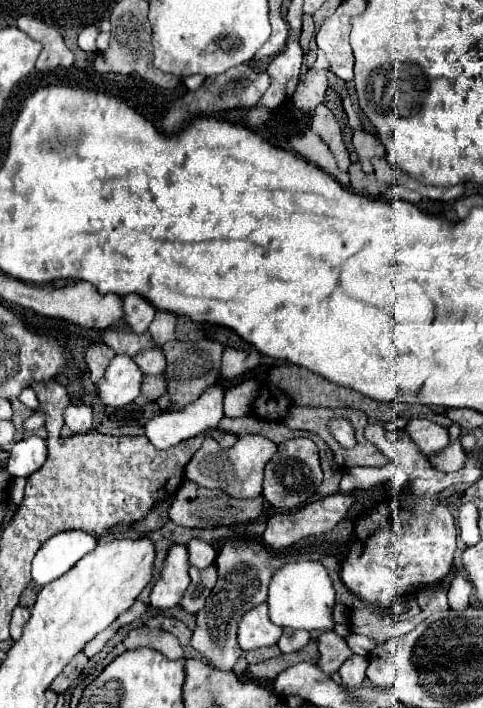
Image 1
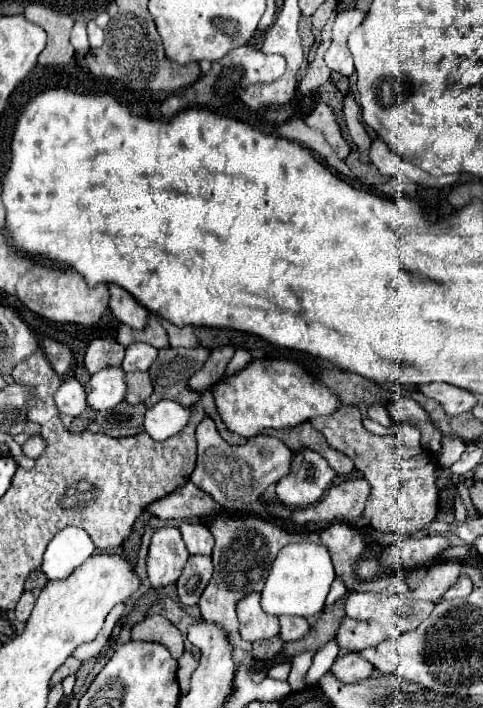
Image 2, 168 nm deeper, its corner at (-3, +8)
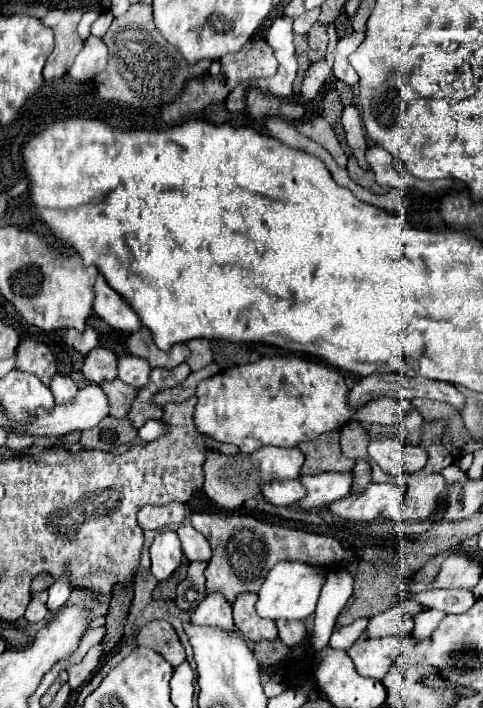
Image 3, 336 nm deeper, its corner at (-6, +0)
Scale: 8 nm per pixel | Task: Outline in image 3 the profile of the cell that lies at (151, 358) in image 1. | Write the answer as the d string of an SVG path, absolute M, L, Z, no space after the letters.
M124 355L118 359L118 377L132 387L142 389L144 385L148 385L150 371L152 367L146 363L146 359L134 355Z

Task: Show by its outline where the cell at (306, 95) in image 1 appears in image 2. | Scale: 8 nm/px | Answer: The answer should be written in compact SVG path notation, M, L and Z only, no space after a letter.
M319 45L315 59L307 65L307 73L305 73L305 77L301 79L301 83L299 83L299 91L301 91L303 95L305 95L305 93L311 93L311 91L315 91L315 89L319 89L323 83L329 81L331 69L329 69L329 67L325 65L325 61L323 61L325 49L327 49L325 45Z

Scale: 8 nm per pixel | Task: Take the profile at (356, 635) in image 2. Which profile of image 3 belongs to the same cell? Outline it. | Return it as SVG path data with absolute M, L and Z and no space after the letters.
M406 599L400 605L394 605L384 613L372 617L366 627L366 637L380 639L388 635L408 635L412 627L412 615L416 615L418 611L422 611L422 605Z

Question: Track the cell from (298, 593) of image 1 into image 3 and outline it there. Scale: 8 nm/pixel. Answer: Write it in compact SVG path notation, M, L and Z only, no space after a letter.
M282 561L270 569L262 589L258 591L258 603L256 603L258 615L272 619L272 621L306 619L306 617L314 615L324 583L326 583L326 577L324 577L322 569L318 569L316 565L308 565L302 561Z

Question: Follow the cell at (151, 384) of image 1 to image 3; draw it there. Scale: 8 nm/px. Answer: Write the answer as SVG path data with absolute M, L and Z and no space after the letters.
M120 379L102 383L102 389L106 391L106 395L110 395L110 415L118 417L118 419L126 417L130 411L130 405L138 397L138 389L130 387L128 383L124 383Z

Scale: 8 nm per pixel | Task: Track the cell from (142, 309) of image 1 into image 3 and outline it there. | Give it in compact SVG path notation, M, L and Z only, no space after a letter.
M98 275L94 291L96 291L96 299L94 299L96 315L100 315L110 327L118 331L124 331L124 333L140 331L142 323L136 311L132 309L132 305L120 293L116 293L102 275Z

